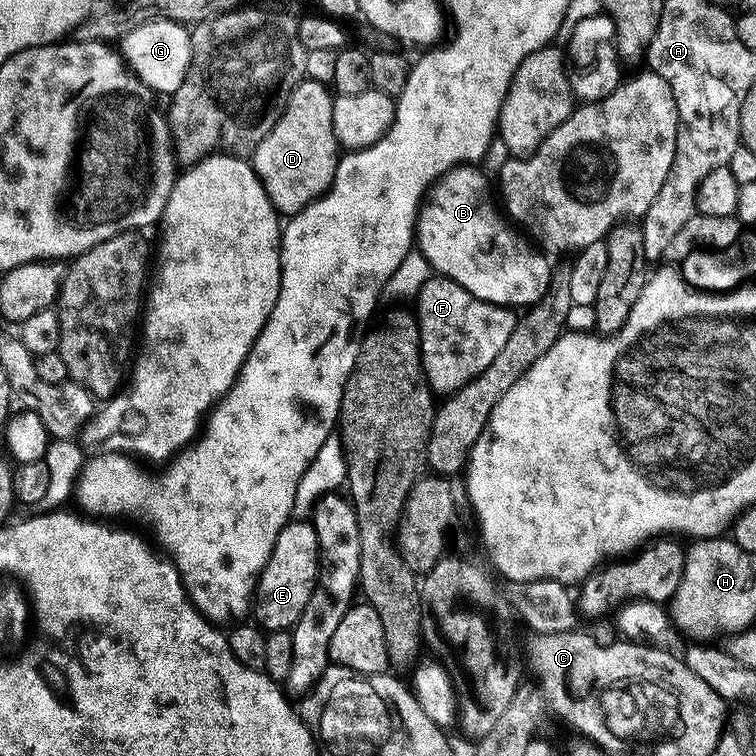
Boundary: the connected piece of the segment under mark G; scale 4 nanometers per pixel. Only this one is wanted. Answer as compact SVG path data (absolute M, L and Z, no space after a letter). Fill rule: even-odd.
M147 19L130 30L124 39L119 41L119 51L122 53L129 69L143 81L153 93L171 94L182 86L192 61L192 34L185 25L173 20Z

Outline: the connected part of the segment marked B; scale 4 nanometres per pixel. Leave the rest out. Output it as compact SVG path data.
M472 166L454 167L451 171L445 172L432 186L423 201L420 215L416 221L414 236L418 241L419 252L425 256L431 267L439 275L448 276L466 290L470 290L470 294L474 294L486 302L505 306L517 306L516 304L531 306L537 304L547 295L548 284L552 280L553 269L548 268L549 257L543 251L533 247L505 219L494 200L494 205L492 205L492 200L488 197L488 184L484 181L484 178L486 178L485 173L480 170L475 172L474 169L475 167Z

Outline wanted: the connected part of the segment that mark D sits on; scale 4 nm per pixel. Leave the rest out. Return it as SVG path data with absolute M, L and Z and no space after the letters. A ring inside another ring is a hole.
M305 78L294 85L279 117L271 130L258 142L258 146L250 157L252 169L260 179L260 185L266 190L270 202L281 217L291 218L300 212L307 204L313 204L317 198L323 196L332 185L338 163L338 145L334 134L332 121L333 93L323 83Z

